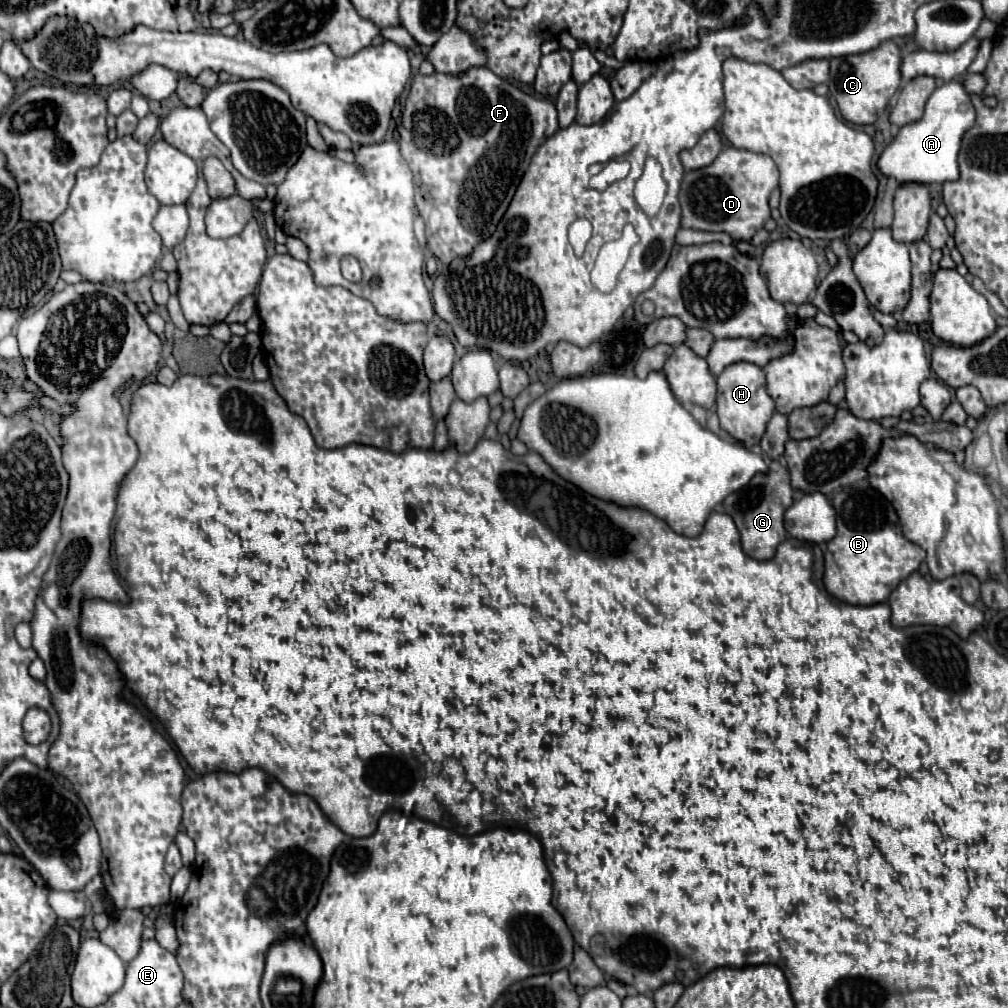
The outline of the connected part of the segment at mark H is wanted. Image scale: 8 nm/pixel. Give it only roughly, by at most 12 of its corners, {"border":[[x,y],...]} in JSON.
{"border":[[735,362],[717,376],[721,430],[757,446],[775,404],[765,374]]}

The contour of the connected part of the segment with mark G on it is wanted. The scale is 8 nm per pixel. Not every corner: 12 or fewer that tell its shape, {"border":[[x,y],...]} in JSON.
{"border":[[779,462],[729,494],[723,512],[747,556],[771,560],[783,528],[789,474]]}

